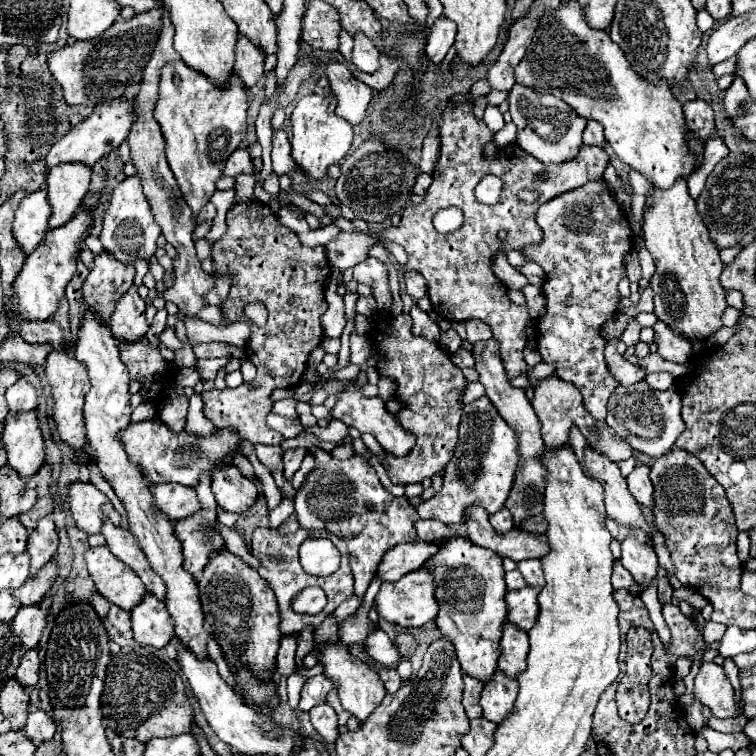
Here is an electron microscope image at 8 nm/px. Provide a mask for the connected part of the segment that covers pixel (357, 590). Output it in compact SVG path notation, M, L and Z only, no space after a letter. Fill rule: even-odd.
M358 454L350 460L332 458L328 464L310 472L296 494L296 514L302 528L308 530L328 530L340 536L350 550L350 568L354 574L354 594L360 604L364 604L364 594L376 576L378 564L384 554L402 542L416 540L414 524L420 520L416 508L408 504L408 500L394 498L386 492L378 480L378 474L372 466L368 466ZM366 504L376 504L374 510L368 510Z

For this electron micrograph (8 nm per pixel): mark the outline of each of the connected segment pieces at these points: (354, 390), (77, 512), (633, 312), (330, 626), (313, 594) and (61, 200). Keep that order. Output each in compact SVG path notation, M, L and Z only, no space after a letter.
M346 382L344 388L340 390L340 400L336 402L336 406L332 410L332 416L342 420L346 426L356 428L358 432L372 434L380 442L384 452L388 452L388 454L392 454L396 458L406 456L416 444L416 436L400 426L398 418L386 410L384 402L380 398L364 398L364 396L360 396L360 388L354 382Z
M76 482L70 486L70 510L76 526L86 534L100 534L100 528L106 520L122 527L122 517L116 517L112 502L94 486Z
M647 286L643 293L641 293L641 298L637 304L633 304L631 307L621 311L624 314L627 314L632 317L636 317L639 313L642 312L654 312L654 292L650 286Z
M330 614L314 631L314 641L316 643L323 643L327 641L336 642L338 640L338 625L334 614Z
M318 586L304 588L292 600L292 610L300 614L318 614L324 610L324 606L326 606L326 594Z
M58 164L48 174L48 200L52 204L50 228L66 224L88 194L92 168L86 164Z

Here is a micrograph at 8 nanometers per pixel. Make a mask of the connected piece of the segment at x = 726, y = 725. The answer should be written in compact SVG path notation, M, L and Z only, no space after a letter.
M710 716L708 726L712 730L718 730L718 732L742 732L744 726L746 726L746 718L744 716L734 716L734 718L728 718L728 720L720 720L720 718Z

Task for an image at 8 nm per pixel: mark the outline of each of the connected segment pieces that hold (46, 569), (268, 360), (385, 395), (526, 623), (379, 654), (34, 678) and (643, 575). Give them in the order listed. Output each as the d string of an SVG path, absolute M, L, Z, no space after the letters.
M48 562L48 564L42 566L40 574L28 578L28 580L24 582L24 586L14 592L14 596L16 596L24 606L36 604L36 602L40 602L40 600L44 598L44 594L52 588L52 584L54 584L56 578L58 578L58 566L56 566L56 562Z
M260 202L232 206L226 216L228 228L212 246L216 272L234 274L226 304L222 304L226 322L250 322L244 314L244 306L250 302L262 302L268 310L266 326L250 324L252 334L246 346L246 356L258 370L256 380L234 389L214 388L200 396L204 402L204 416L214 422L216 428L232 426L232 430L252 444L278 446L284 436L266 426L266 416L272 410L270 394L276 388L296 388L306 370L310 352L322 342L320 316L328 308L324 288L332 270L328 266L326 248L302 246L298 236L282 226L268 208L270 206Z
M380 376L380 380L378 380L378 390L380 390L380 398L386 402L386 400L390 400L394 394L396 394L396 382L392 380L392 378L388 378L388 376Z
M522 588L520 592L508 592L506 602L508 602L508 622L522 632L528 632L538 618L538 594L540 588Z
M377 630L370 634L366 639L366 650L368 654L376 661L385 665L396 665L396 670L402 678L402 682L410 682L412 678L412 666L408 660L402 658L398 652L398 648L394 646L388 635L382 631Z
M32 648L22 656L16 678L20 680L20 684L26 684L26 688L30 688L38 682L38 672L40 672L40 648Z
M630 532L622 542L622 566L634 576L640 588L648 588L658 574L658 558L644 532Z

